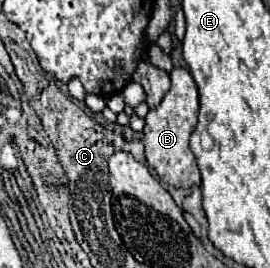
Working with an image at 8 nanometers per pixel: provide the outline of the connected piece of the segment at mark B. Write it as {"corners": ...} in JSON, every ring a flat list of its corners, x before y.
{"corners":[[173,69,171,71,171,89,159,103,159,107,151,109,145,117,145,129,143,129,143,143,145,143,145,155,147,163,157,171,157,175,173,187,191,187,201,185,201,173,195,163,195,157,189,149,189,137,195,129,199,113,199,91,197,85,187,69]]}

